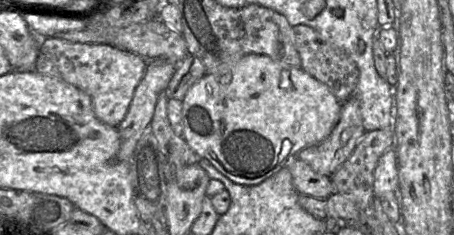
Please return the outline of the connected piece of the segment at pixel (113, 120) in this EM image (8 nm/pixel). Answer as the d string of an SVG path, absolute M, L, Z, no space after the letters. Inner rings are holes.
M47 37L40 40L40 52L35 63L35 71L38 73L61 79L89 95L96 117L112 127L117 127L125 118L146 68L146 59L124 49L108 44L72 43L57 37Z

